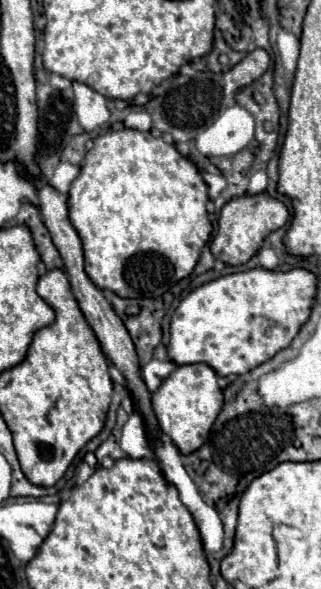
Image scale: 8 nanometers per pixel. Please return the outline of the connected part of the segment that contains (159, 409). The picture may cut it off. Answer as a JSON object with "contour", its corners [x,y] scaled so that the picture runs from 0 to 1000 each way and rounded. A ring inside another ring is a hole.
{"contour":[[[642,618],[548,621],[542,632],[474,669],[474,696],[486,703],[498,730],[555,757],[567,771],[598,771],[636,754],[692,686],[692,662],[673,652],[673,632]]]}

